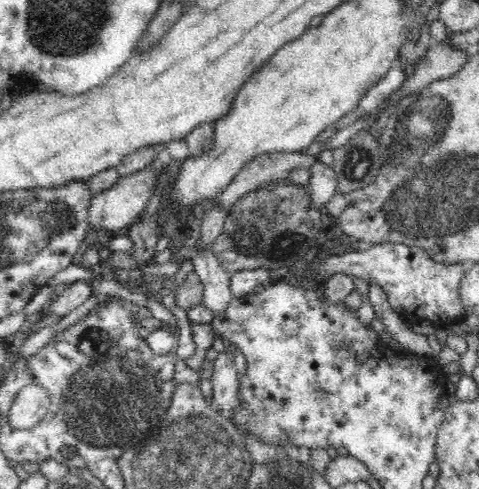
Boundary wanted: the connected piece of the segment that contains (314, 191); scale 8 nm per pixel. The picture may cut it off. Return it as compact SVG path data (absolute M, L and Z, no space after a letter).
M322 162L314 163L309 170L312 172L312 177L307 189L313 199L313 204L323 209L338 189L336 172L333 167L326 166Z

